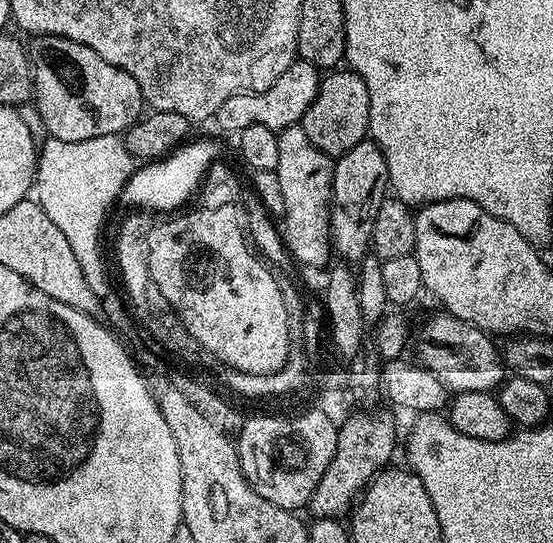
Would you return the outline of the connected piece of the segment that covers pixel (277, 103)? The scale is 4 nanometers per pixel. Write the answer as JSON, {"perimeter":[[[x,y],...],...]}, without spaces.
{"perimeter":[[[297,58],[290,69],[286,69],[286,73],[282,73],[282,77],[278,77],[274,85],[270,85],[270,89],[253,95],[230,97],[230,101],[225,101],[222,109],[218,109],[214,123],[222,130],[232,133],[239,133],[246,129],[246,125],[266,125],[266,129],[277,133],[284,127],[297,126],[303,120],[306,109],[310,109],[310,105],[316,100],[321,78],[318,68]]]}

